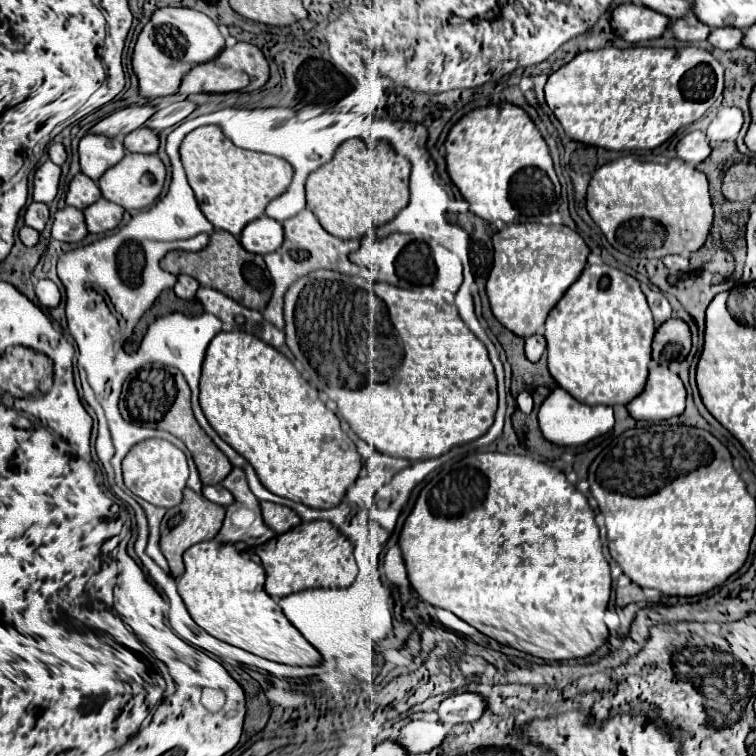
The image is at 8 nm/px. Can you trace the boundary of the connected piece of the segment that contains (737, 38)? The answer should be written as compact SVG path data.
M715 28L711 32L709 42L721 50L735 50L735 48L741 48L743 36L745 36L745 30L741 28Z

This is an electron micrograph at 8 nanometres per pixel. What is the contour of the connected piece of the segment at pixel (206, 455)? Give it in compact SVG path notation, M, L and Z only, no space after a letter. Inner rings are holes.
M177 372L173 378L175 378L175 386L177 386L177 396L175 396L171 408L165 412L165 416L157 422L157 428L167 430L167 432L175 434L179 440L183 440L183 444L187 446L187 450L191 452L191 456L195 460L195 466L199 470L199 476L201 476L203 484L219 484L231 472L233 466L227 460L227 456L223 456L223 452L219 452L219 448L215 448L213 440L203 432L203 428L197 424L197 420L193 416L193 410L191 410L191 402L189 402L191 392L189 392L189 386L187 386L183 374Z

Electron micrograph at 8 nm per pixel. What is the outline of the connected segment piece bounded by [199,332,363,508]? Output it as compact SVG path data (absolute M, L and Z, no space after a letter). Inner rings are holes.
M219 332L209 342L199 390L199 404L209 424L255 468L261 484L273 494L309 508L333 508L357 480L363 460L353 440L341 430L339 418L319 400L317 390L301 378L295 366L263 340L245 332Z

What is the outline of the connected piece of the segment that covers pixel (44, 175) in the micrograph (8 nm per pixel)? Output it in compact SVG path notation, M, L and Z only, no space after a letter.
M49 160L45 164L41 164L35 172L35 178L33 178L33 202L51 204L53 198L57 196L59 176L61 176L59 166L51 164Z

